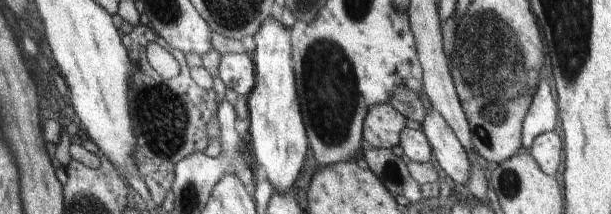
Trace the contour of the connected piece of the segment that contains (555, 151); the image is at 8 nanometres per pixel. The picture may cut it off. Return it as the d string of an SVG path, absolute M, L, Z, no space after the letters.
M555 132L540 134L528 150L540 169L548 176L555 177L560 167L561 138Z

